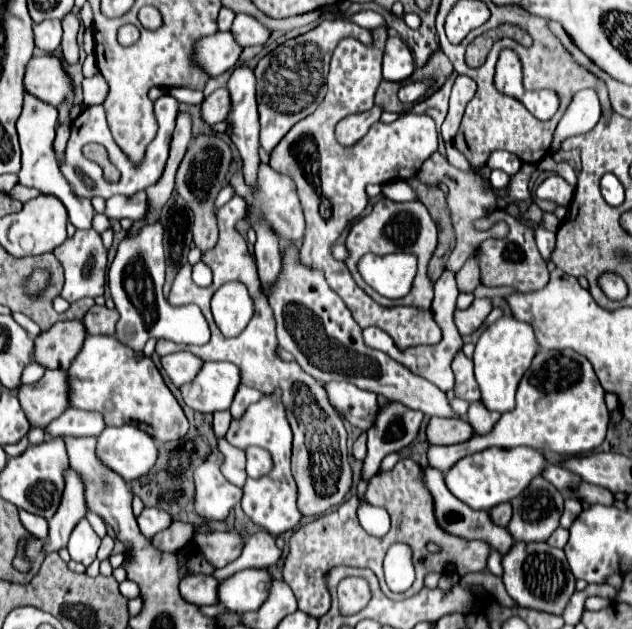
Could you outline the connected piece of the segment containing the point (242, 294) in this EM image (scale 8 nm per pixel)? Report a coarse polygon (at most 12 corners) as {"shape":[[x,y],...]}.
{"shape":[[228,282],[212,298],[224,336],[242,332],[254,314],[246,286]]}

